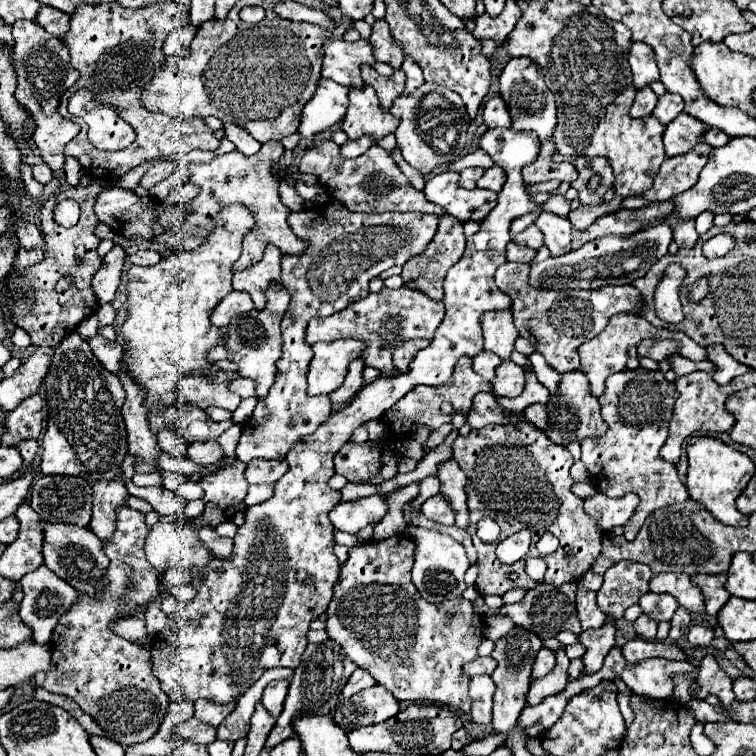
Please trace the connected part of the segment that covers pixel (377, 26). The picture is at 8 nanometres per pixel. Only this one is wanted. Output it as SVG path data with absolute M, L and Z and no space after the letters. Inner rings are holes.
M377 20L373 24L373 34L369 42L373 46L373 56L377 62L389 62L395 70L401 69L403 64L401 50L397 50L397 44L393 42L393 36L389 34L389 26L383 20Z

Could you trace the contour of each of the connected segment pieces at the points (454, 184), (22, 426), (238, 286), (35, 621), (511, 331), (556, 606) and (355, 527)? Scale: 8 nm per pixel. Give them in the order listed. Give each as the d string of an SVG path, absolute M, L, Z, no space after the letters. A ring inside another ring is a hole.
M455 170L433 176L425 184L423 192L429 202L443 206L459 222L483 222L497 204L497 194L493 194L491 190L467 190L459 186L459 172Z
M41 396L25 398L15 410L7 414L7 432L1 438L1 444L17 446L25 438L37 438L41 434Z
M269 246L259 264L251 266L249 270L235 272L233 290L247 292L255 304L255 310L265 310L265 292L275 282L281 284L281 250L277 250L277 246Z
M45 564L39 566L37 570L25 574L19 580L19 584L21 584L21 590L23 590L23 602L21 602L19 616L33 630L31 640L37 642L37 644L49 644L51 634L53 634L59 618L77 602L79 594L73 586L69 586L65 580L61 580L57 574L53 574Z
M511 308L485 312L481 316L481 328L485 336L485 350L495 352L501 360L509 360L513 352L513 344L519 338L519 332L513 324Z
M567 582L563 586L549 586L549 584L539 584L537 588L529 590L525 598L519 604L507 604L501 608L501 614L513 618L515 626L533 630L541 640L555 638L561 630L571 630L575 634L581 634L579 618L575 612L575 582Z
M373 494L353 502L339 502L331 510L329 518L337 530L357 534L367 524L377 524L385 516L385 512L387 512L385 500L379 494Z

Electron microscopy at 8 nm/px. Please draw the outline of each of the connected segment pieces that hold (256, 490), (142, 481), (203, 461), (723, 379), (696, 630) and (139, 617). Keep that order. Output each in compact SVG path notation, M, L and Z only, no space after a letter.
M255 484L249 488L243 504L261 504L265 500L269 500L269 496L273 496L273 486L261 486L261 484Z
M147 472L147 474L135 474L133 478L135 486L159 486L161 480L161 472Z
M217 440L193 442L193 444L189 444L187 456L193 462L197 462L199 466L211 466L211 464L217 464L223 458L223 448L219 446Z
M709 346L709 360L717 364L717 370L713 374L717 384L727 384L731 378L735 380L737 376L743 376L749 368L743 366L741 362L737 362L731 354L725 352L723 346Z
M695 624L691 626L689 634L687 634L687 640L693 644L693 646L705 646L713 640L713 630L709 626L703 626L703 624Z
M133 614L133 616L119 618L119 620L111 622L111 630L115 634L119 634L121 638L125 638L125 640L143 640L143 638L147 638L143 614Z

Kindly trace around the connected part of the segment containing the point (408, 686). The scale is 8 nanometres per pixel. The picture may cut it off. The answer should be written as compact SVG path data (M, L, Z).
M405 534L351 548L349 560L341 568L341 578L329 602L327 632L337 644L341 644L351 662L369 670L369 674L373 674L373 678L389 692L393 692L397 700L433 700L445 704L451 710L469 712L469 676L463 672L463 664L477 658L477 646L483 640L483 618L465 598L451 600L449 606L425 602L411 582L413 552L413 540L405 538Z

